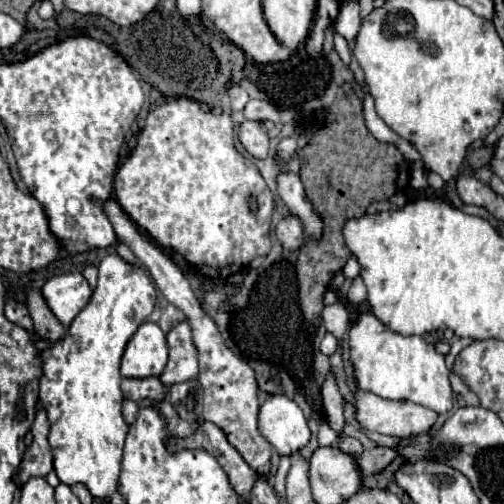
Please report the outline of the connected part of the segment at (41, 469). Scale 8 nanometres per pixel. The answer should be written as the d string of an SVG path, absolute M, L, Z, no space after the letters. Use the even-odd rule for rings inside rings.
M41 408L33 422L33 444L27 448L27 454L19 466L17 482L23 484L33 476L47 476L47 472L53 468L53 450L47 442L49 436L49 420L45 410Z

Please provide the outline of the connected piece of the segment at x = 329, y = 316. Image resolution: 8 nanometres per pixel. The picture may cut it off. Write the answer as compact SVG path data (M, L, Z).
M337 302L331 306L325 306L321 312L321 318L327 332L333 334L338 340L343 339L350 327L349 311L344 303Z

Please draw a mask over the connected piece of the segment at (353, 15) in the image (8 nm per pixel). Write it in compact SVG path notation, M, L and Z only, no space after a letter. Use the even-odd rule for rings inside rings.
M347 2L341 10L339 16L333 24L335 32L339 32L341 36L345 36L347 40L353 40L359 32L361 26L361 18L359 18L359 2Z

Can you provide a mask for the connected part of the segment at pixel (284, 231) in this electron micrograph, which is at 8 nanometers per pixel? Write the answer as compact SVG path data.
M285 216L283 220L279 220L279 224L275 226L275 236L277 240L289 248L289 250L297 250L303 246L305 242L305 230L303 230L303 222L297 216Z

